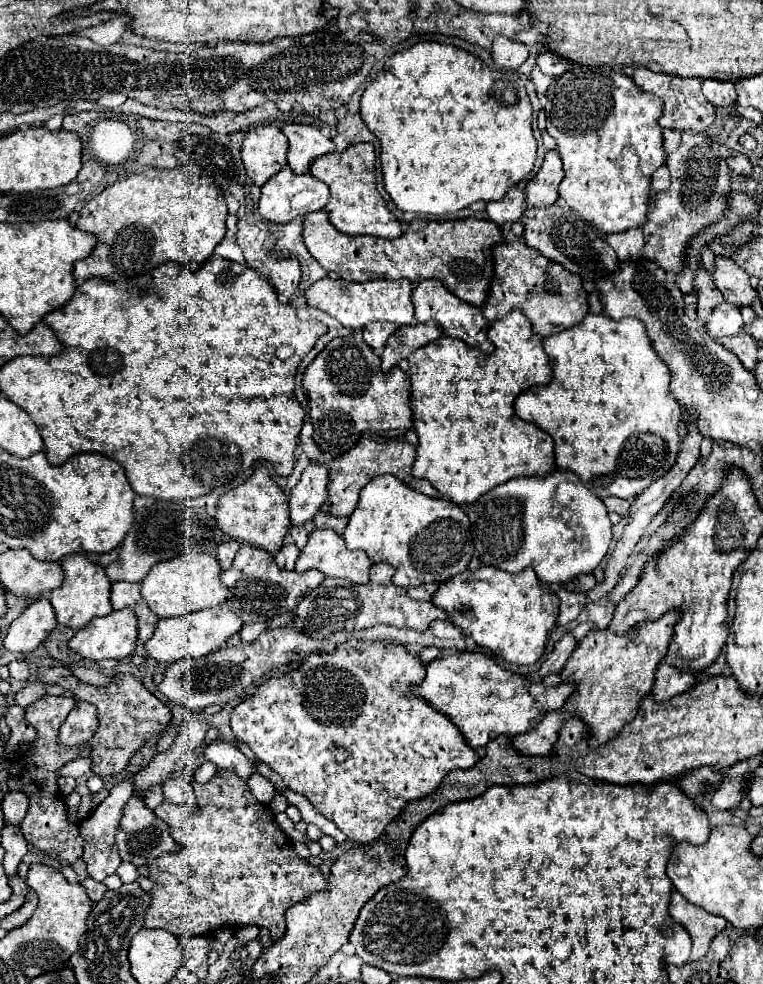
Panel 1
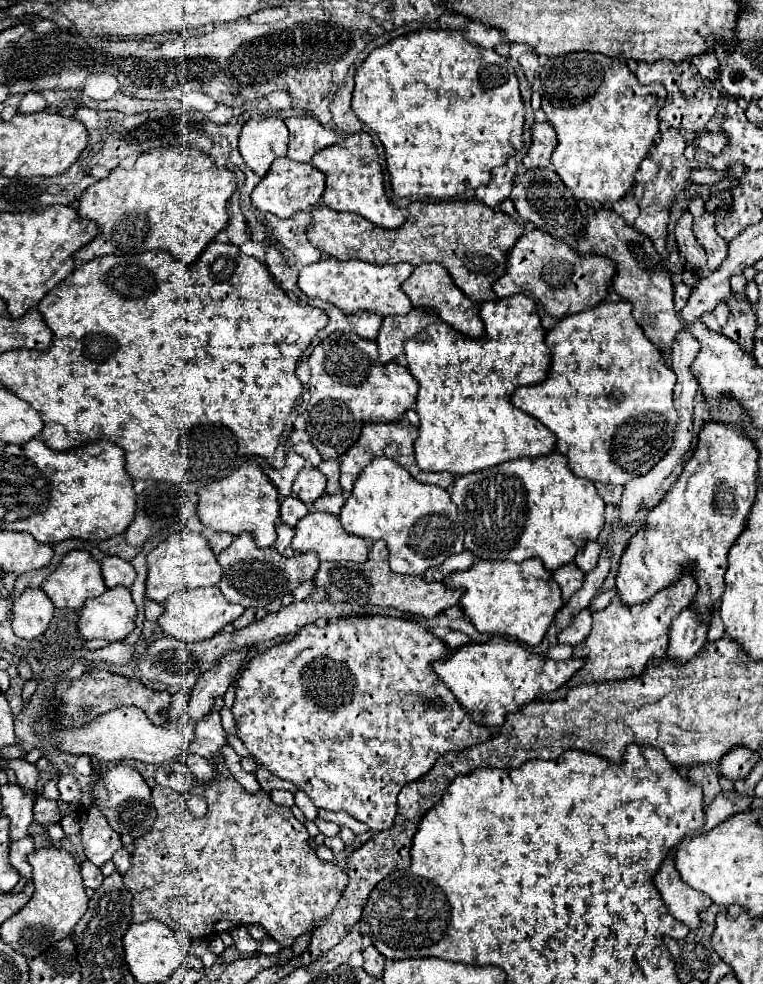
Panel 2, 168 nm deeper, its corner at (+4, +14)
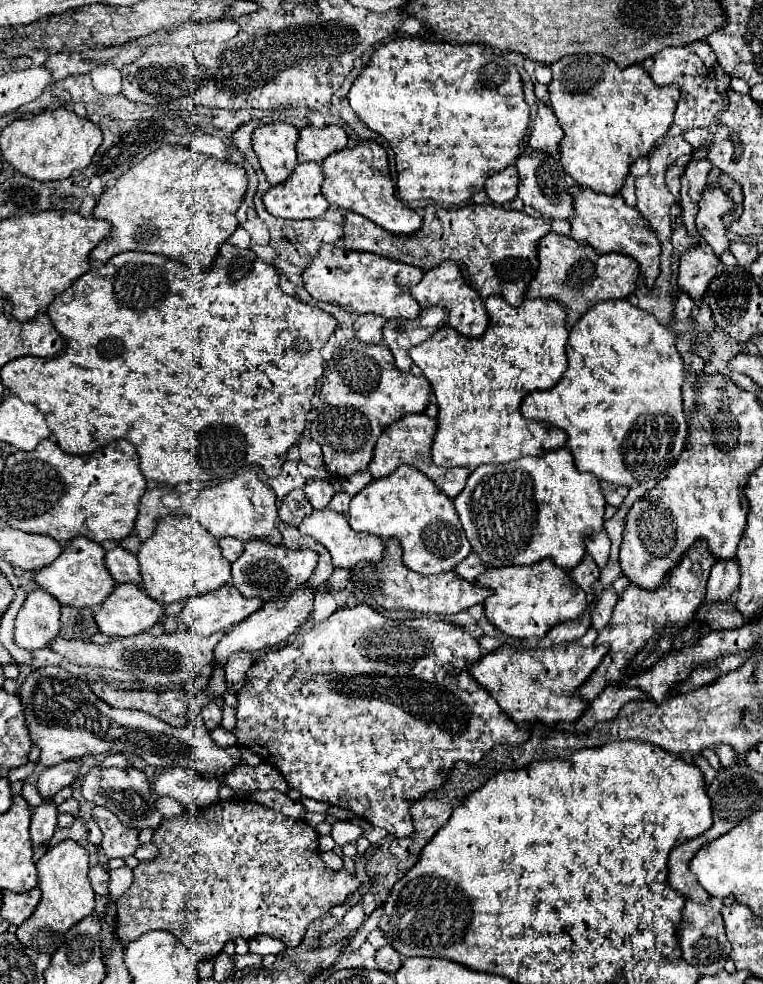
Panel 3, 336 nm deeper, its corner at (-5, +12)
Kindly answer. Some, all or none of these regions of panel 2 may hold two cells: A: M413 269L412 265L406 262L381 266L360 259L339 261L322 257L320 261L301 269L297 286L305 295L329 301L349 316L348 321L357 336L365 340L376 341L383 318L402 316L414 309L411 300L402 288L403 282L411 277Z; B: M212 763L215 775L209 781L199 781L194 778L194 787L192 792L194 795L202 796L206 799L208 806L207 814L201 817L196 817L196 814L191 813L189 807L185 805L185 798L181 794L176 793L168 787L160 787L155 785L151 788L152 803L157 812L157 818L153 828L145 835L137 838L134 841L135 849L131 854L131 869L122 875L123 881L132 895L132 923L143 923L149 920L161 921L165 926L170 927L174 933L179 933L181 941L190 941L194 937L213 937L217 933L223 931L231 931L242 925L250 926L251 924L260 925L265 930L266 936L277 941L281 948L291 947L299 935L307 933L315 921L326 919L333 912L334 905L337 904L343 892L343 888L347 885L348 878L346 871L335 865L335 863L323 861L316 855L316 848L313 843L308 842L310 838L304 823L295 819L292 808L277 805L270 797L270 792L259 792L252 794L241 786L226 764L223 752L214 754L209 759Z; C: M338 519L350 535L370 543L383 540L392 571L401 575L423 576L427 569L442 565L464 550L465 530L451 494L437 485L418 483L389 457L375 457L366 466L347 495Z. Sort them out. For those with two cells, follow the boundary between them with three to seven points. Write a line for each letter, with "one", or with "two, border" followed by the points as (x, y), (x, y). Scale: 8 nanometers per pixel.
A: two, border (349, 316), (354, 312), (369, 310), (377, 312), (384, 317)
B: one
C: one

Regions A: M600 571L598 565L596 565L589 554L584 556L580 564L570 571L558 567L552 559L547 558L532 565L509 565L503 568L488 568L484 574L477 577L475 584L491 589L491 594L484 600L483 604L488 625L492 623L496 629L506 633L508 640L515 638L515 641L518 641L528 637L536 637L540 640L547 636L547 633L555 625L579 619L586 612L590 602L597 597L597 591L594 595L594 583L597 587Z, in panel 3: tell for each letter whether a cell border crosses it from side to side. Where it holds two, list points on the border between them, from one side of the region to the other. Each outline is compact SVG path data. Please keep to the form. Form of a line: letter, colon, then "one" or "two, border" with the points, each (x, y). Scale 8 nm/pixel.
A: two, border (569, 571), (573, 582), (590, 601)

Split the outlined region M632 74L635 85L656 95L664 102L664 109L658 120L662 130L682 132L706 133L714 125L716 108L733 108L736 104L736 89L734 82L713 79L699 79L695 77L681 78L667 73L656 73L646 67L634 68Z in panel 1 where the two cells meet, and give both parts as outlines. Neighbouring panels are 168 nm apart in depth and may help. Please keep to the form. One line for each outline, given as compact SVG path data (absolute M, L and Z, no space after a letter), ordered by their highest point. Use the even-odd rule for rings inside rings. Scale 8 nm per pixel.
M646 67L634 69L635 72L632 74L632 78L635 85L641 91L656 95L664 102L664 109L658 120L662 130L706 133L714 125L716 107L703 95L701 79L695 77L681 78L667 73L656 73Z
M702 79L702 92L705 98L716 108L733 108L736 104L734 82Z

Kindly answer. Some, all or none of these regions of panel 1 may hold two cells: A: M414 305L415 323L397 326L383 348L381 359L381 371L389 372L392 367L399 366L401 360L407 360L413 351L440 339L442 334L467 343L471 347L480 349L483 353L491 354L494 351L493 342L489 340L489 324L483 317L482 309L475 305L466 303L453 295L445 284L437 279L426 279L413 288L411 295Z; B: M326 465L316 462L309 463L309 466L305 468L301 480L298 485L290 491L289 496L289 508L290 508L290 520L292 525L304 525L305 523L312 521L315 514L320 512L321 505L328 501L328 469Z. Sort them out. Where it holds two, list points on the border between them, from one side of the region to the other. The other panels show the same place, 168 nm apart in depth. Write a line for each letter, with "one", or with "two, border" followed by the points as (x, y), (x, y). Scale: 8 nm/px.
A: two, border (416, 322), (435, 321), (444, 333)
B: one

